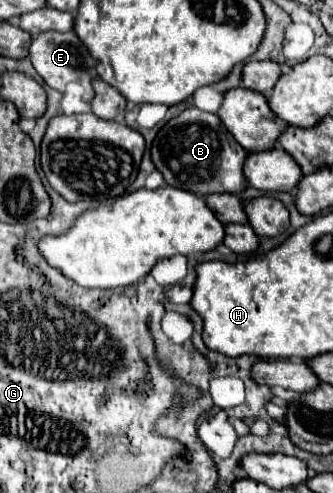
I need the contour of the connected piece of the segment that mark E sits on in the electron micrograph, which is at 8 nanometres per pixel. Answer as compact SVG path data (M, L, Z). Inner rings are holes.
M46 31L46 33L40 33L36 37L32 37L32 43L30 43L30 49L28 49L28 57L36 69L36 73L56 91L64 91L66 85L70 81L76 81L84 87L84 95L82 99L84 101L92 101L94 97L94 89L92 89L92 75L96 73L96 61L92 59L92 55L88 53L86 45L78 39L78 35L74 31L66 31L66 33L60 33L60 31Z

